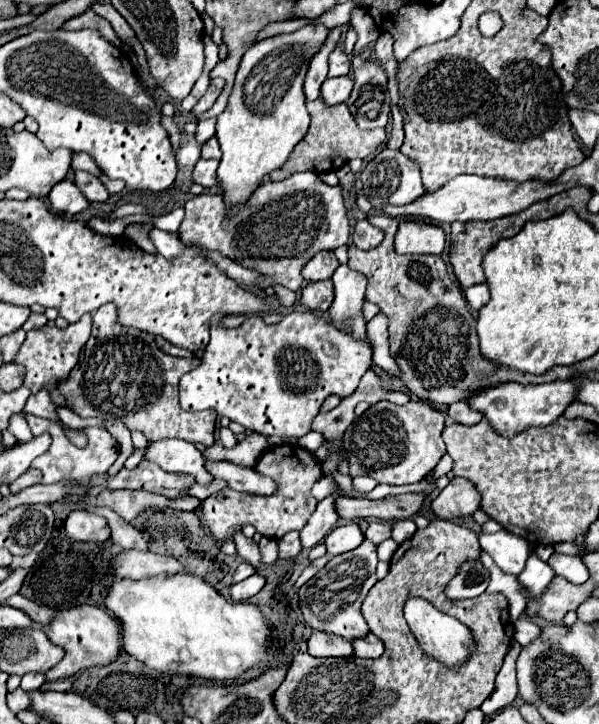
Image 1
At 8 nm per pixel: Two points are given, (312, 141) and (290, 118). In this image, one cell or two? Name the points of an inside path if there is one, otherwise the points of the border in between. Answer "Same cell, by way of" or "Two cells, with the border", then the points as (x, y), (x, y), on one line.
Two cells, with the border (269, 177), (273, 170), (278, 170), (285, 164), (295, 146), (299, 144), (309, 129), (310, 116), (306, 109), (306, 101)

